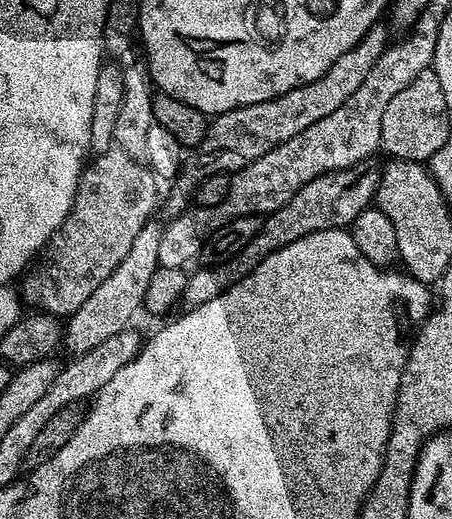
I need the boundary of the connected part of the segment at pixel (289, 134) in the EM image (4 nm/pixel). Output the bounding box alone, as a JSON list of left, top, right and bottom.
[168,24,390,216]

